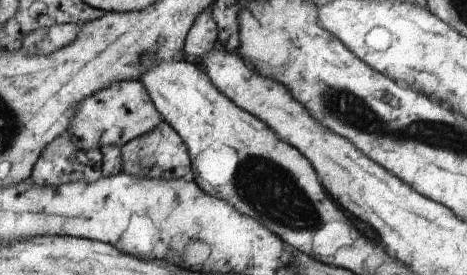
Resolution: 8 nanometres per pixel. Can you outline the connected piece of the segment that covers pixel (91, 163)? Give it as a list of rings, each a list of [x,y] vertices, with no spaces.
[[[64,133],[47,145],[30,178],[44,188],[79,181],[94,183],[101,178],[101,166],[101,150],[77,150]]]

